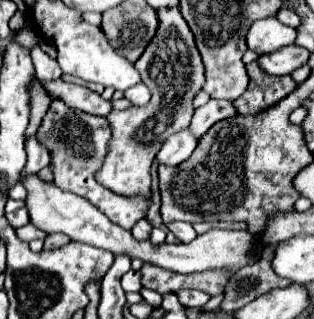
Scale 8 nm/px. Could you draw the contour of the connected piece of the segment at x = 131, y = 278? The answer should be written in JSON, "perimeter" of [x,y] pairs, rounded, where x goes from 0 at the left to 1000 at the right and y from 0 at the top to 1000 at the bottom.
{"perimeter":[[[408,846],[389,865],[389,903],[401,915],[446,915],[452,890],[446,890],[446,846]]]}

